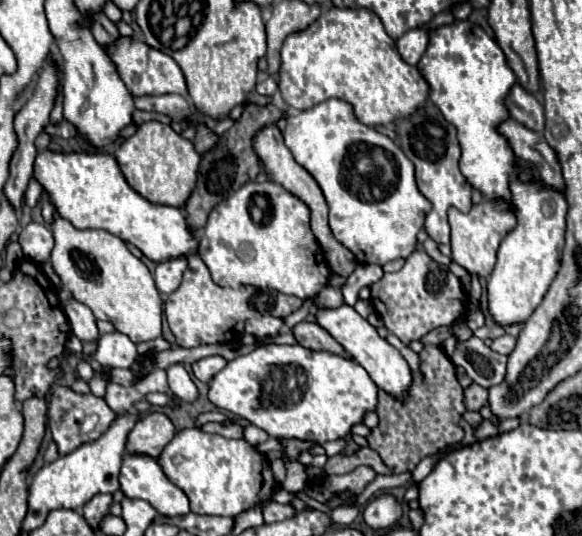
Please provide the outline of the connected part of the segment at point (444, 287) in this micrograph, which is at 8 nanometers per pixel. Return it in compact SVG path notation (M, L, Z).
M424 249L406 257L406 263L396 273L384 273L372 287L372 307L384 321L386 329L394 333L404 345L420 341L438 327L452 327L466 313L466 293L460 279L446 267L436 263Z

